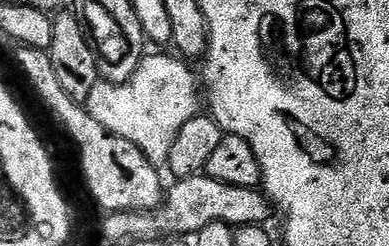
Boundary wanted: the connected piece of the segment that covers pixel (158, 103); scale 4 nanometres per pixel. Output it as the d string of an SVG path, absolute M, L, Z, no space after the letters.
M144 54L137 69L126 81L96 83L85 104L91 115L105 125L105 129L117 137L125 137L125 141L133 141L133 145L137 145L137 149L141 149L141 153L145 153L145 157L156 165L166 164L182 126L201 111L201 87L196 72L194 75L182 58L171 55Z

